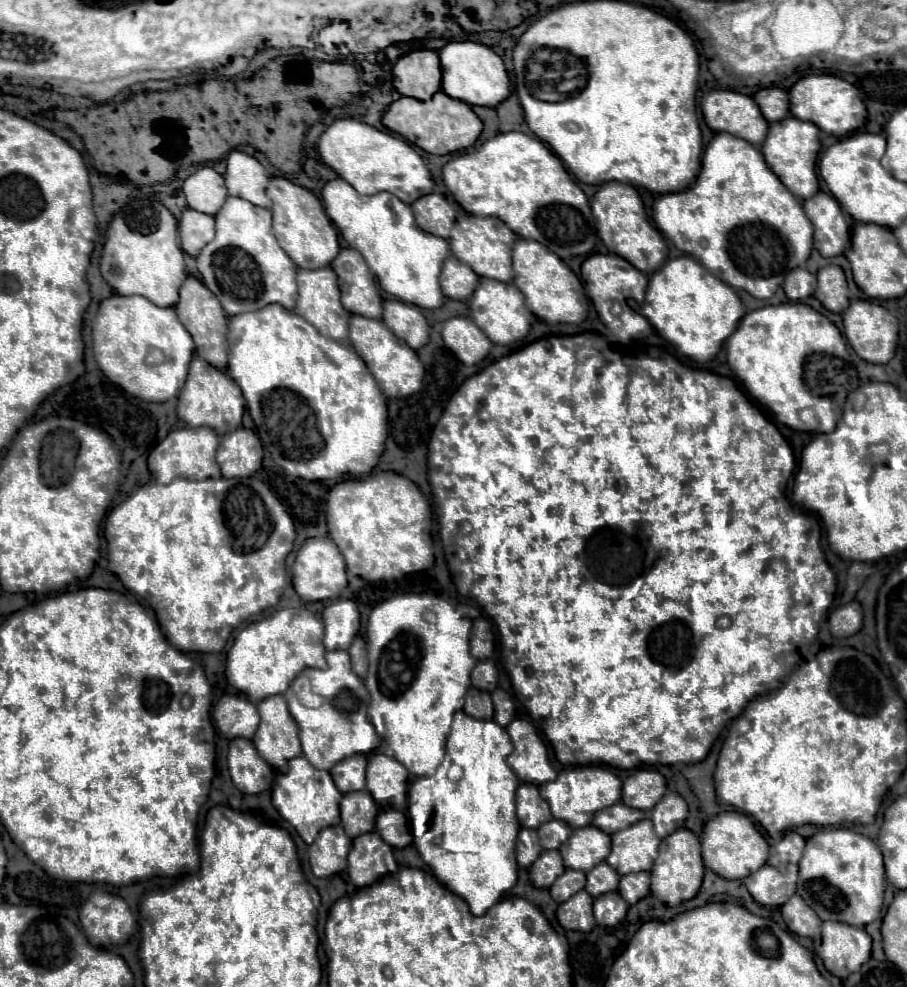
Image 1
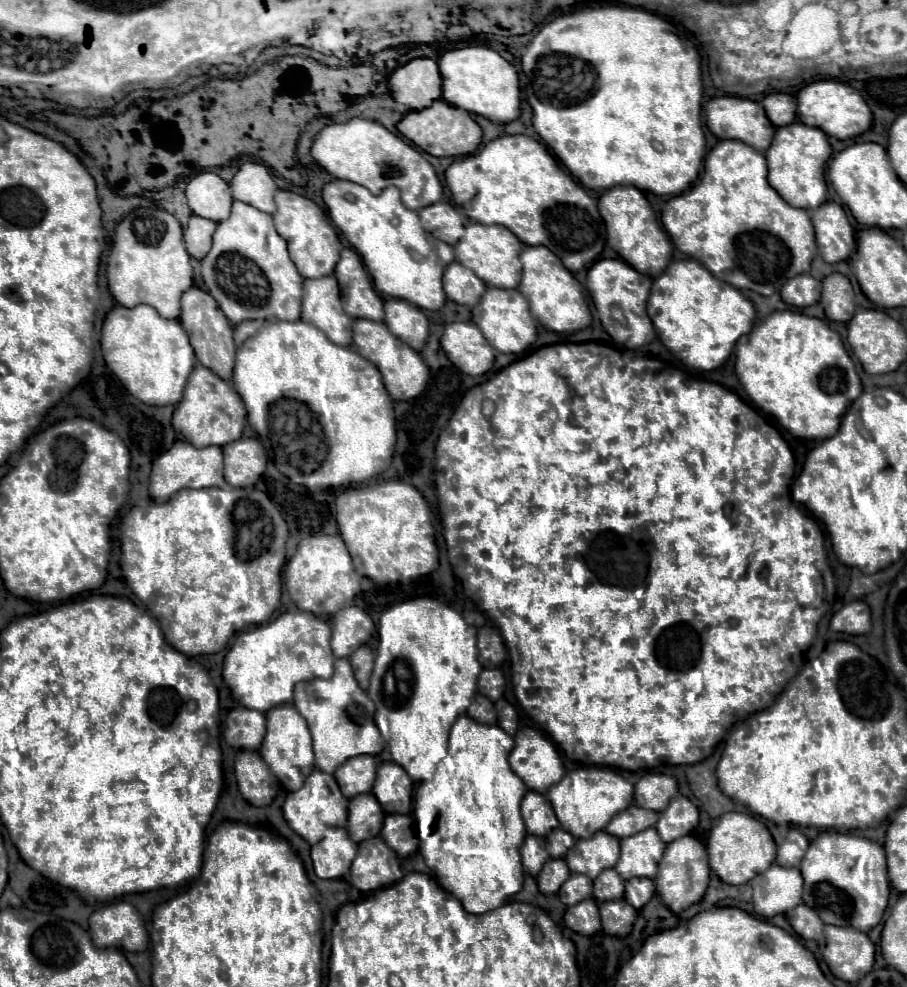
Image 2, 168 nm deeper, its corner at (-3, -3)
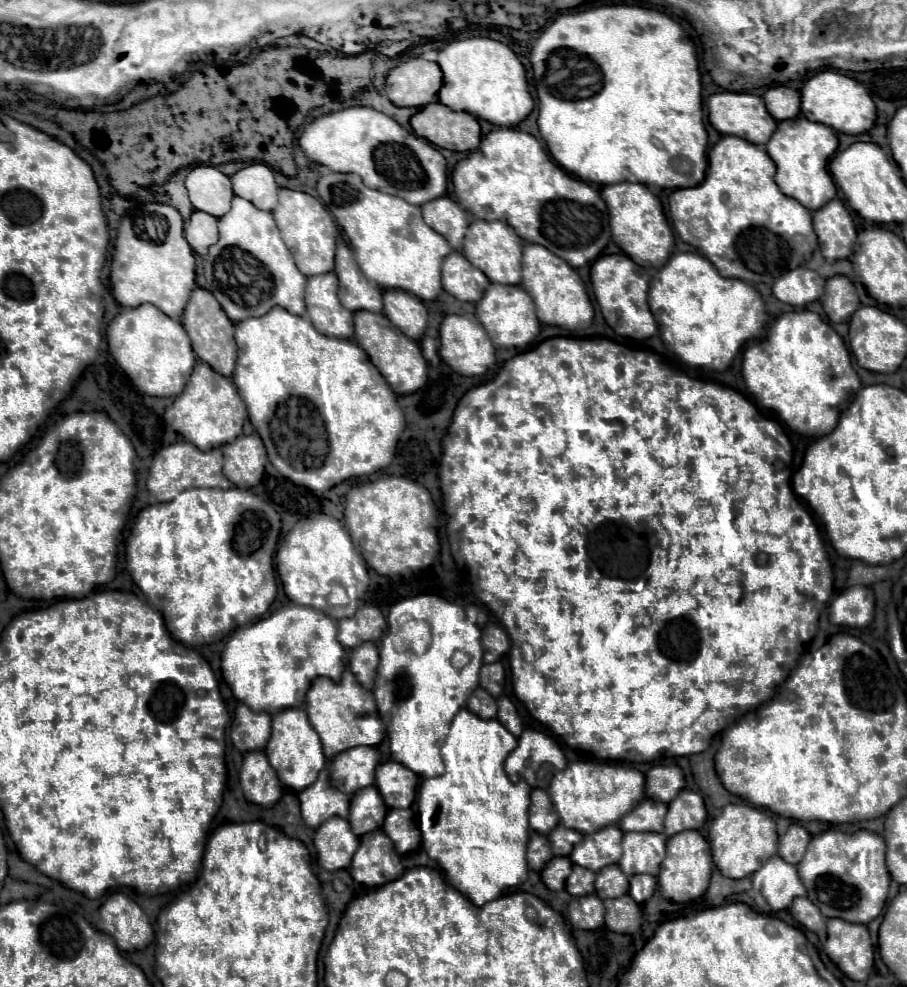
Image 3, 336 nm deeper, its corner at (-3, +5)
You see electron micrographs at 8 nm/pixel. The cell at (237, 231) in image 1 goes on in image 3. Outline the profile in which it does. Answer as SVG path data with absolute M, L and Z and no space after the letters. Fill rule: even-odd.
M242 197L232 199L232 209L218 219L220 241L210 247L210 253L204 261L204 277L210 285L210 291L226 311L226 315L238 323L248 317L266 315L272 307L284 307L292 315L304 317L304 287L306 277L294 265L294 257L284 245L280 231L274 223L272 213L256 209L250 201ZM238 251L238 259L234 257ZM248 257L254 257L264 265L266 273L256 273Z

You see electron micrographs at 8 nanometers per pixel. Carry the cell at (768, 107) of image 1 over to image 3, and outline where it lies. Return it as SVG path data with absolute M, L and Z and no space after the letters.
M772 87L764 93L764 103L776 121L800 115L800 93L790 87Z

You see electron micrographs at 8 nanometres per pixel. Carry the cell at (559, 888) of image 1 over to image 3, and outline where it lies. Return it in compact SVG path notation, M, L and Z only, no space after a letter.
M576 867L572 869L572 875L566 879L566 891L574 897L580 895L590 895L594 893L594 881L596 881L596 873L588 871L584 867Z

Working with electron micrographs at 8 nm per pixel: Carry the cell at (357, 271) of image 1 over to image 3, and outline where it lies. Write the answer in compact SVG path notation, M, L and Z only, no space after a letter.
M340 241L336 247L336 269L334 273L340 279L338 297L344 307L350 311L382 311L382 289L372 285L360 271L358 263L354 261L352 249Z

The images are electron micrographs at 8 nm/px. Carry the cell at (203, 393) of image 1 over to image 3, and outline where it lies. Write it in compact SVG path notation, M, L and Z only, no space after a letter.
M196 363L188 385L164 413L164 421L168 423L168 427L180 433L184 441L200 447L200 451L210 451L212 447L232 443L232 439L242 435L242 425L246 417L248 413L244 401L240 399L232 379L216 373L206 363Z

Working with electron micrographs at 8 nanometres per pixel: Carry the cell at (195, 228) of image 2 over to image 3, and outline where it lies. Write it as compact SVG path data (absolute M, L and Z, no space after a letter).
M204 211L192 213L190 221L184 225L184 235L194 253L198 253L202 257L208 255L208 247L212 247L212 243L216 243L216 239L218 239L216 223L218 223L218 219Z

